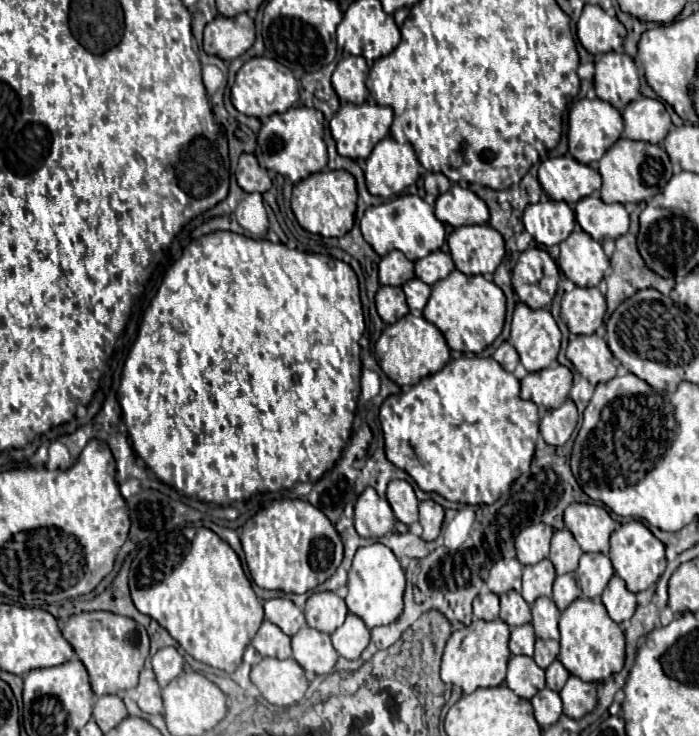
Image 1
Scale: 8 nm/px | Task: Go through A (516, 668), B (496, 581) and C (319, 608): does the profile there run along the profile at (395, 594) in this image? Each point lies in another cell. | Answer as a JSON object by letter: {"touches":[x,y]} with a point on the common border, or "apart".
{"A":"apart","B":"apart","C":{"touches":[345,604]}}

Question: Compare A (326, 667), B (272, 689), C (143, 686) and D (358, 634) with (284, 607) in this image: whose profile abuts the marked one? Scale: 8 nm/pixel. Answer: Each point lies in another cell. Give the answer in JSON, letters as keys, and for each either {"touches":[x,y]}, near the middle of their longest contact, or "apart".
{"A":{"touches":[299,630]},"B":"apart","C":"apart","D":"apart"}

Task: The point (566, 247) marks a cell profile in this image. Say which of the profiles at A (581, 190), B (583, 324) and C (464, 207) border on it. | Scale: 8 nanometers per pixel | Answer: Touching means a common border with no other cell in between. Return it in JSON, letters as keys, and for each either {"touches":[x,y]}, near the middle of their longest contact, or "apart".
{"A":"apart","B":{"touches":[586,287]},"C":"apart"}

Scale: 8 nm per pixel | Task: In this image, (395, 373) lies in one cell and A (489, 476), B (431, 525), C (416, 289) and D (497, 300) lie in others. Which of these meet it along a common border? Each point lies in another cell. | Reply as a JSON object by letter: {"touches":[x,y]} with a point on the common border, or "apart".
{"A":{"touches":[427,375]},"B":"apart","C":{"touches":[416,313]},"D":{"touches":[439,331]}}

